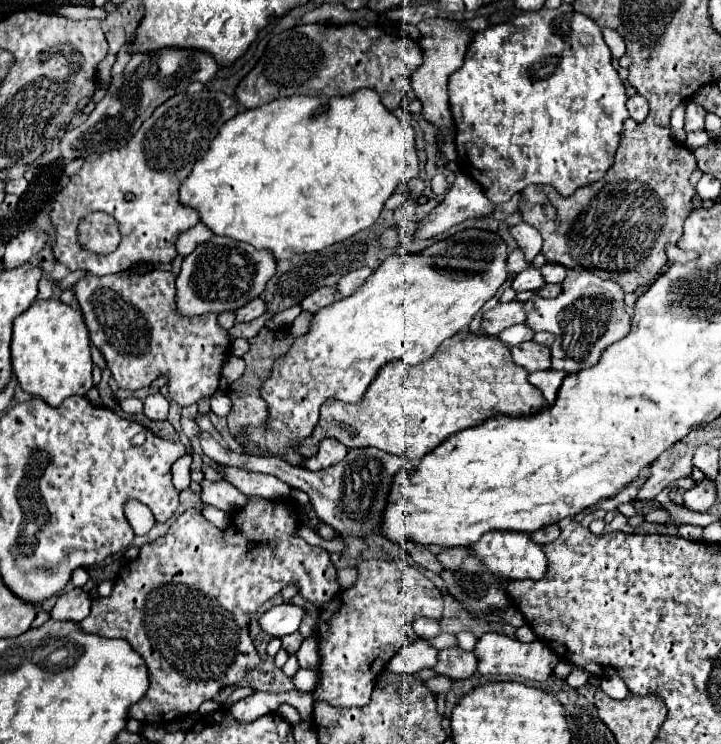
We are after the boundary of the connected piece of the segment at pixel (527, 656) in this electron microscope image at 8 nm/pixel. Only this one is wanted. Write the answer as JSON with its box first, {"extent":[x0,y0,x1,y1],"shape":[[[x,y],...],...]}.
{"extent":[475,634,559,682],"shape":[[[485,634],[483,638],[477,640],[477,646],[475,646],[475,654],[479,658],[479,672],[481,674],[517,674],[521,678],[527,678],[527,680],[535,680],[535,682],[545,682],[559,658],[557,654],[543,642],[533,642],[533,644],[523,644],[515,638],[507,638],[507,636],[499,636],[499,634]]]}

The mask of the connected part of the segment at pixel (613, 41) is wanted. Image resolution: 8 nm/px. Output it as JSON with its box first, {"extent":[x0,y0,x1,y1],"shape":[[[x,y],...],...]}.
{"extent":[603,28,625,58],"shape":[[[603,28],[603,36],[605,36],[605,42],[607,42],[613,58],[621,58],[625,54],[623,38],[615,30],[611,30],[611,28]]]}

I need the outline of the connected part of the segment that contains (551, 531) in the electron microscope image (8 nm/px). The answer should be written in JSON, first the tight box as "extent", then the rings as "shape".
{"extent":[531,524,559,546],"shape":[[[551,524],[549,528],[541,528],[541,530],[533,532],[531,540],[543,546],[543,544],[549,544],[549,542],[553,542],[557,536],[559,536],[559,526],[557,526],[557,524]]]}

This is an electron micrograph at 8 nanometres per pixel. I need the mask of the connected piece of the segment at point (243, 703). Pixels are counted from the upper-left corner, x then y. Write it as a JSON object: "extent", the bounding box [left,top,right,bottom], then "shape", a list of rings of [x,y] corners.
{"extent":[229,692,285,722],"shape":[[[253,692],[251,696],[235,702],[229,712],[239,722],[253,722],[259,716],[275,712],[285,702],[285,694],[271,694],[271,692]]]}

